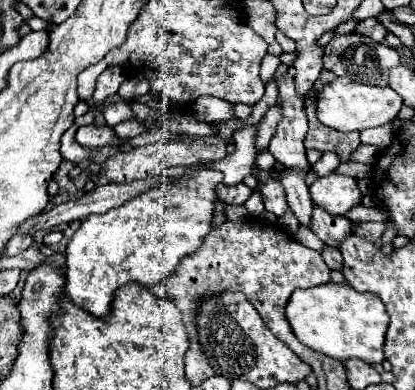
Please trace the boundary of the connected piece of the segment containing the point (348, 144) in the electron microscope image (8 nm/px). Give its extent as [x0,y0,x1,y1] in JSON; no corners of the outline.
[305,89,361,163]

